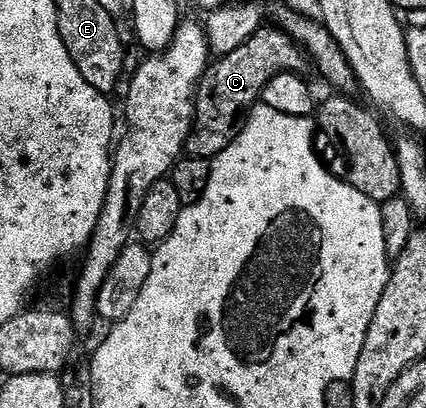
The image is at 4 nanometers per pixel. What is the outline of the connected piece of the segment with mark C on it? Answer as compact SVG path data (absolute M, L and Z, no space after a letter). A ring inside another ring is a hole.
M272 28L258 29L243 47L235 47L235 51L218 56L201 76L197 84L195 124L189 135L188 156L212 159L221 154L233 142L243 114L262 100L269 81L278 73L300 74L301 68L307 65L305 50L284 29Z

